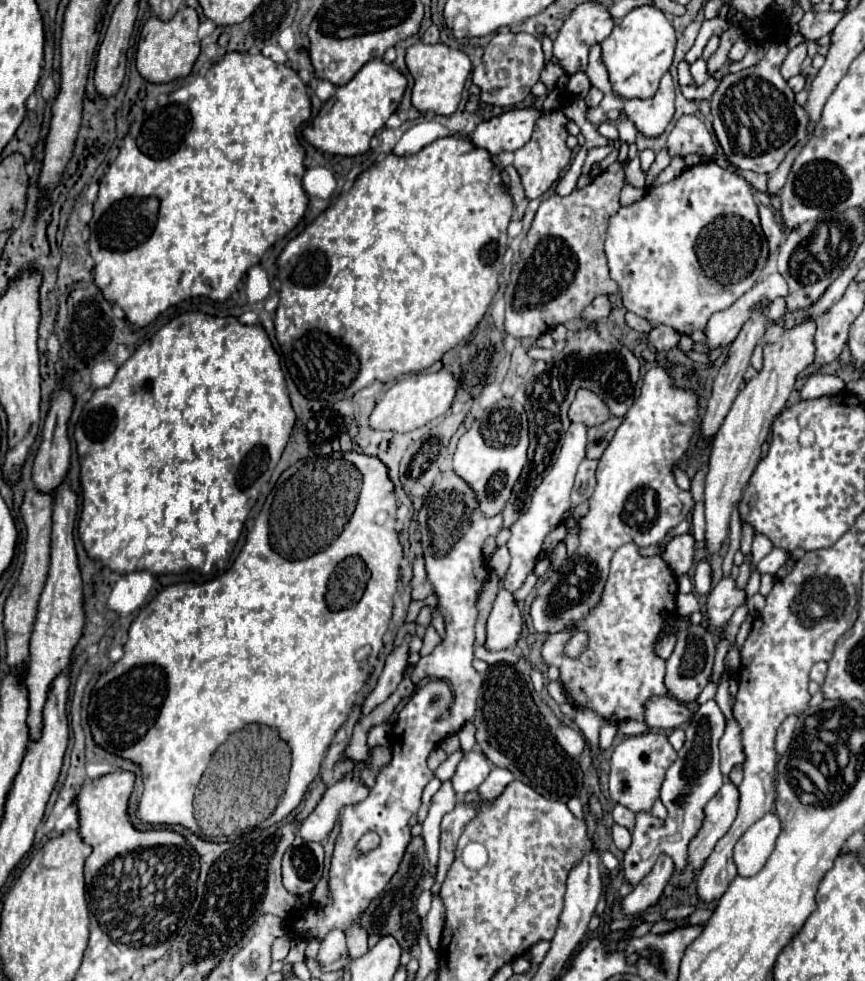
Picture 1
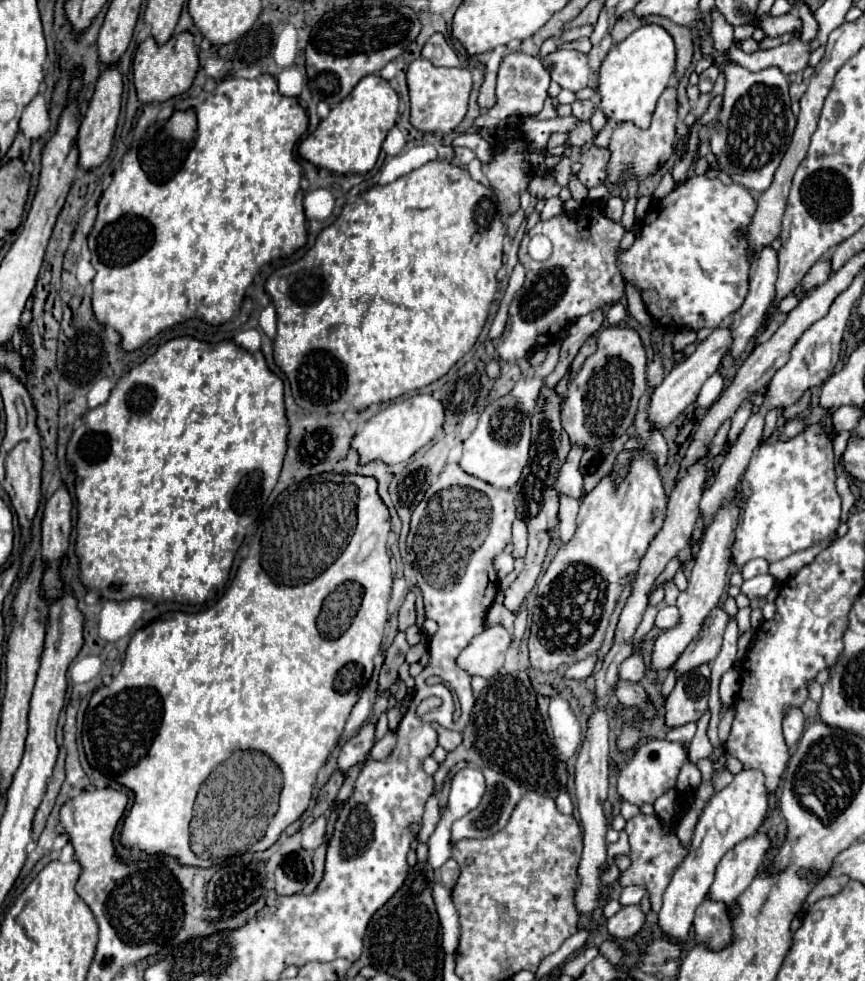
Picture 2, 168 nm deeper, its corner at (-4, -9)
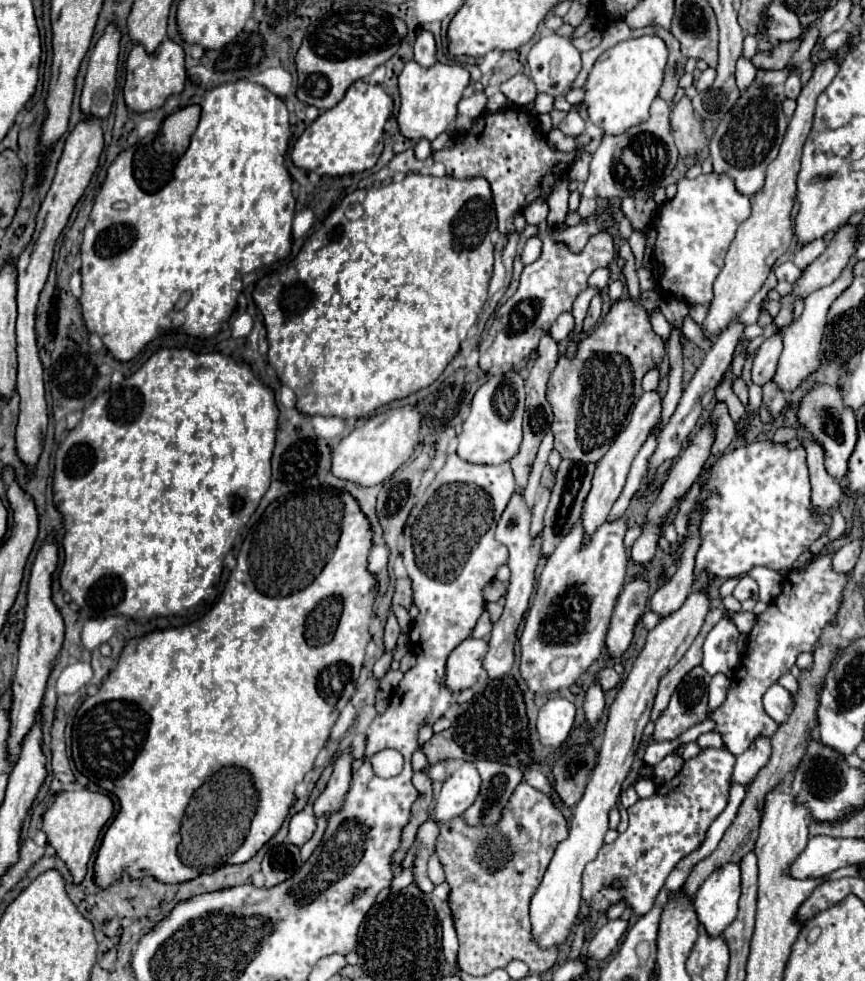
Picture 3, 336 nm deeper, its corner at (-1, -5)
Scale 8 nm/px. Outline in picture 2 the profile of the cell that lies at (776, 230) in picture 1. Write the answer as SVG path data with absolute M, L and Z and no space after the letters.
M764 247L758 255L756 267L750 273L750 289L744 299L744 305L734 313L730 331L732 331L732 347L730 355L736 359L744 353L748 343L754 339L756 329L760 327L768 305L772 303L776 291L776 275L778 275L778 253L772 247Z

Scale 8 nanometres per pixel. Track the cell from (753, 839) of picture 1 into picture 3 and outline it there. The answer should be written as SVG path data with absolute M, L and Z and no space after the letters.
M725 863L695 893L695 911L699 923L705 925L711 937L717 937L737 917L737 903L741 897L741 869L739 863Z

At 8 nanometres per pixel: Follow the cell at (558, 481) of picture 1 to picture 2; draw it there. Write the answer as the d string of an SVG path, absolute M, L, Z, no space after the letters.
M572 447L568 453L568 459L562 467L562 473L556 481L556 491L558 495L570 495L574 499L582 497L582 475L580 475L580 457L582 457L584 449L582 447Z

